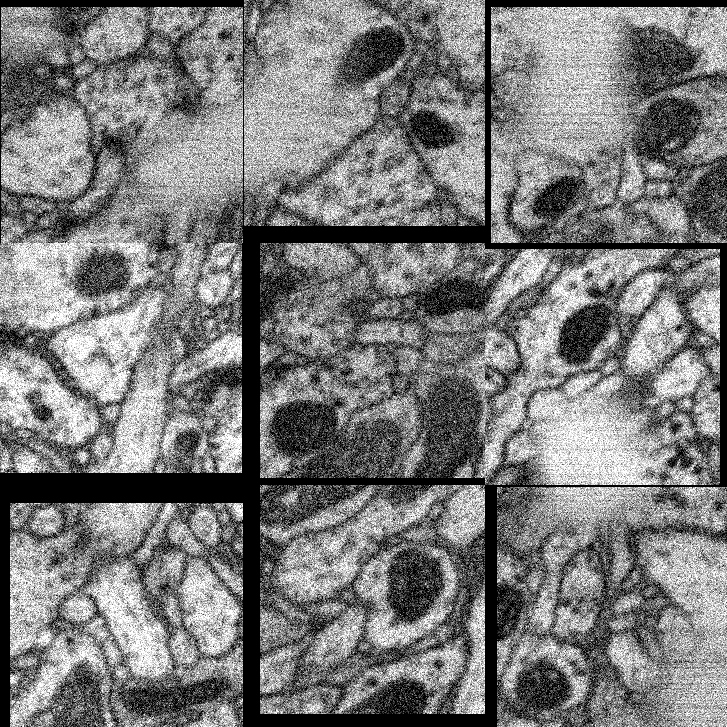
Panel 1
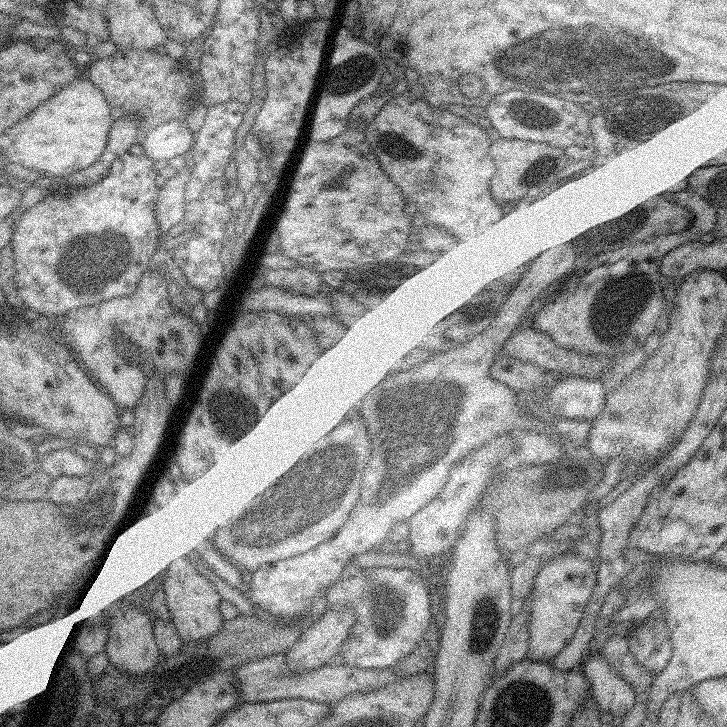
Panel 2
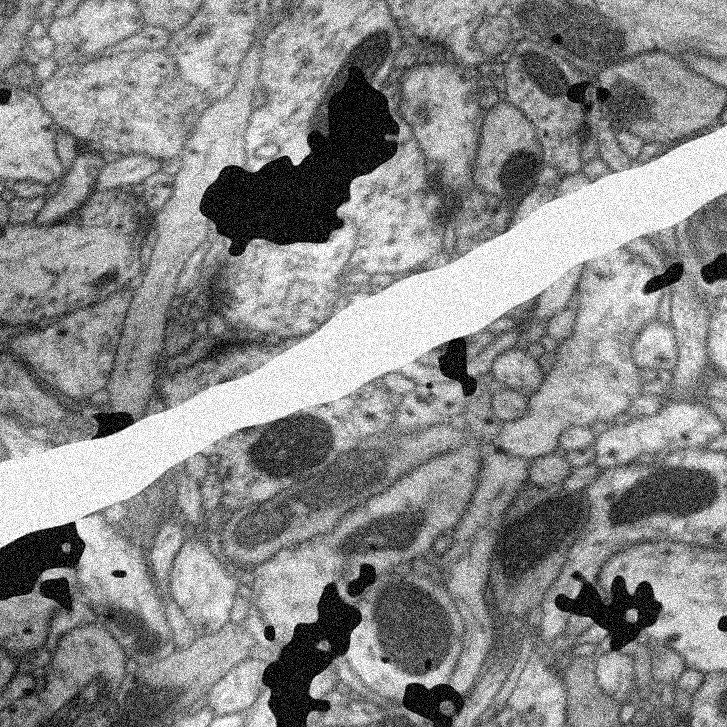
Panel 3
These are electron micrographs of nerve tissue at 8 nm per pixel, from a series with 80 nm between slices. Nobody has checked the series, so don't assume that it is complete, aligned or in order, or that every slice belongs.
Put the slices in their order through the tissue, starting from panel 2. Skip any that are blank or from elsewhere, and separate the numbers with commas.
2, 1, 3

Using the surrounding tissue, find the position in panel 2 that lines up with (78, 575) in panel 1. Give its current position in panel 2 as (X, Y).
(90, 543)

